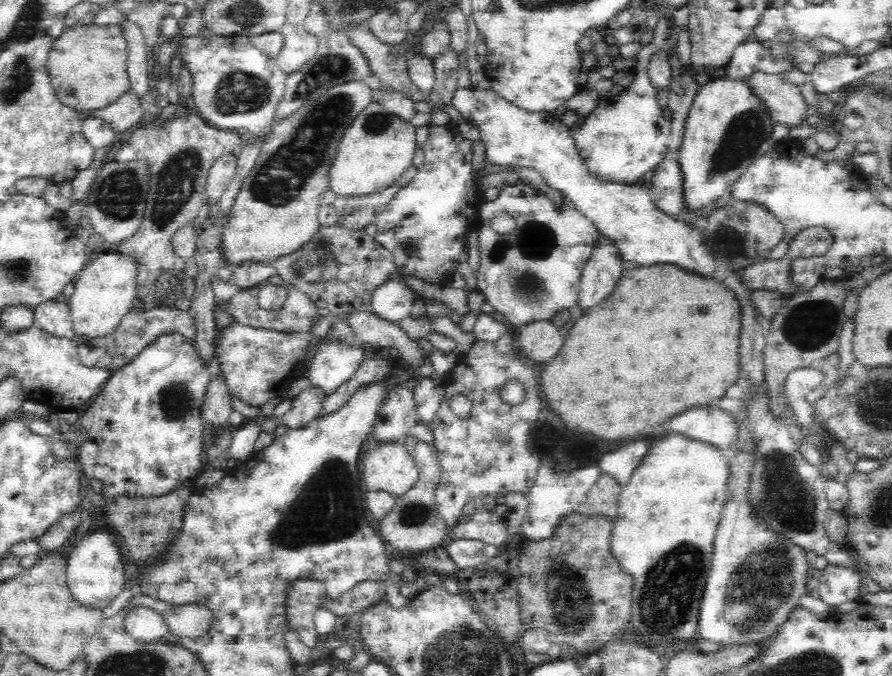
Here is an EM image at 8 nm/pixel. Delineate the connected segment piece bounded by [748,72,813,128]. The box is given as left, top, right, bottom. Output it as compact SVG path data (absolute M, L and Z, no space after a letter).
M756 72L748 80L762 103L766 103L770 117L776 124L796 128L805 124L808 115L813 113L813 106L806 104L804 100L806 95L784 74Z

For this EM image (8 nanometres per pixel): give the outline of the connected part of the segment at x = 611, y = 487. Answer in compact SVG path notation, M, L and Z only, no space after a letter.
M601 472L597 483L588 491L577 512L584 516L615 518L621 486L608 474Z

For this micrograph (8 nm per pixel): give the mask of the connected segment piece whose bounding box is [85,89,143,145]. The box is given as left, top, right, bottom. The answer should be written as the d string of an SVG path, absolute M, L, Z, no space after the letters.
M128 89L111 105L100 110L88 110L87 115L105 120L117 132L116 145L124 140L125 136L141 122L143 117L142 101L140 96Z

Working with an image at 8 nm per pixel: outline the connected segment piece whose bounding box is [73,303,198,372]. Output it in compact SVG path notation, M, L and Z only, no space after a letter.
M168 303L149 310L142 309L141 311L132 310L128 312L121 319L121 323L118 324L116 330L110 332L109 335L102 336L102 338L86 340L73 337L73 340L78 346L84 365L88 366L88 368L101 368L111 372L112 370L119 369L121 366L130 364L150 344L150 341L160 333L171 332L178 332L189 341L192 341L194 336L196 336L196 332L198 332L198 327L196 327L196 321L194 321L188 311L178 310L174 305Z

